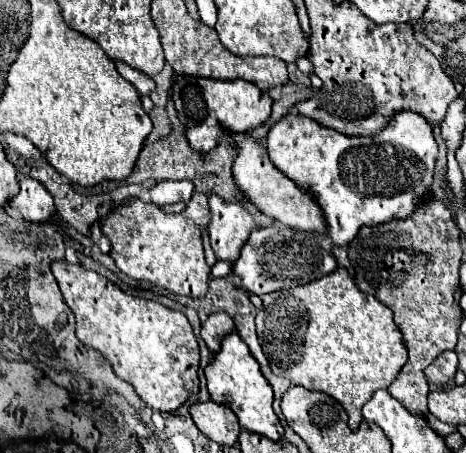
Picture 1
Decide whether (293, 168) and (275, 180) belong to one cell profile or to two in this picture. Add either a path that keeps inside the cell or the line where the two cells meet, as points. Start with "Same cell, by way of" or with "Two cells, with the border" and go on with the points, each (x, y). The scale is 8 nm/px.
Two cells, with the border (264, 141), (272, 164), (284, 176), (290, 178), (298, 188), (310, 193), (310, 196), (316, 200), (322, 211), (323, 219), (326, 221), (327, 233)

